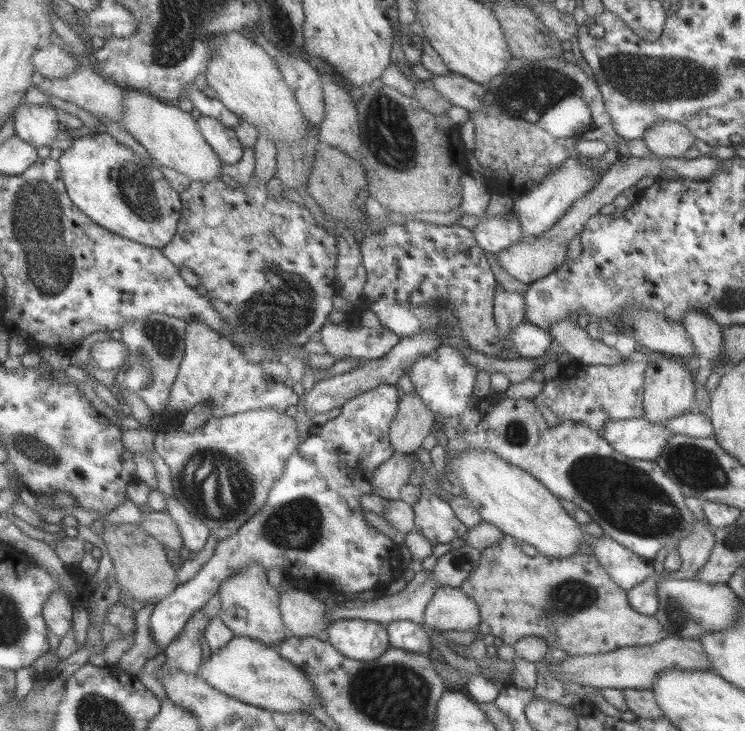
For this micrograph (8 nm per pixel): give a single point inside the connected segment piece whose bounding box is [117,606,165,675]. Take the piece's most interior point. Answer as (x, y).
(144, 648)

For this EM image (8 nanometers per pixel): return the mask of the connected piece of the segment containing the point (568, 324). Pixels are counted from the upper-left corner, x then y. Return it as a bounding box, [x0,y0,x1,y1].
[547,317,625,366]

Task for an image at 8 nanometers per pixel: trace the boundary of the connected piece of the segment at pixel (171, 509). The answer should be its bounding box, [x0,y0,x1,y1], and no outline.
[167,497,210,554]

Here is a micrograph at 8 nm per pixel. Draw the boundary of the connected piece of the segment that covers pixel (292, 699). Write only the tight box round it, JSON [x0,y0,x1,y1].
[200,637,320,712]

